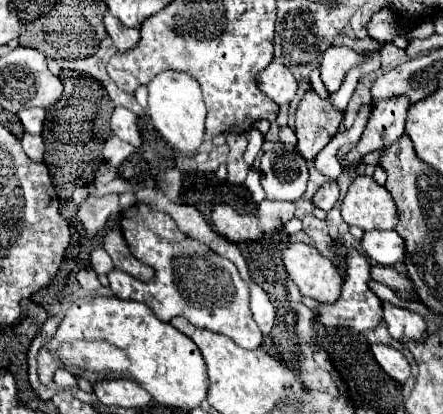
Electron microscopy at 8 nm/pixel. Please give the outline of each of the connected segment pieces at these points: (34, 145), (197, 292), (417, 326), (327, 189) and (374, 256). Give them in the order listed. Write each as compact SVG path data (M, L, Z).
M23 134L21 144L23 144L25 154L27 154L33 162L45 162L45 144L43 144L43 138L41 138L41 136Z
M135 204L121 216L121 232L131 254L143 264L149 264L155 270L155 276L151 282L139 282L111 270L109 288L117 298L147 304L163 322L169 322L173 316L183 316L197 328L207 328L233 338L241 348L255 350L261 346L263 336L249 308L249 286L239 278L233 262L185 236L169 214L151 210L145 204Z
M383 302L383 316L389 328L389 334L395 340L413 340L419 342L427 334L427 322L423 316Z
M325 182L317 192L315 192L315 196L313 196L313 204L317 206L317 208L321 208L321 210L331 210L333 206L335 206L335 202L337 202L337 198L339 198L339 186L337 186L337 182Z
M371 230L365 232L363 236L363 254L383 266L401 264L405 258L405 242L395 230L391 232Z

